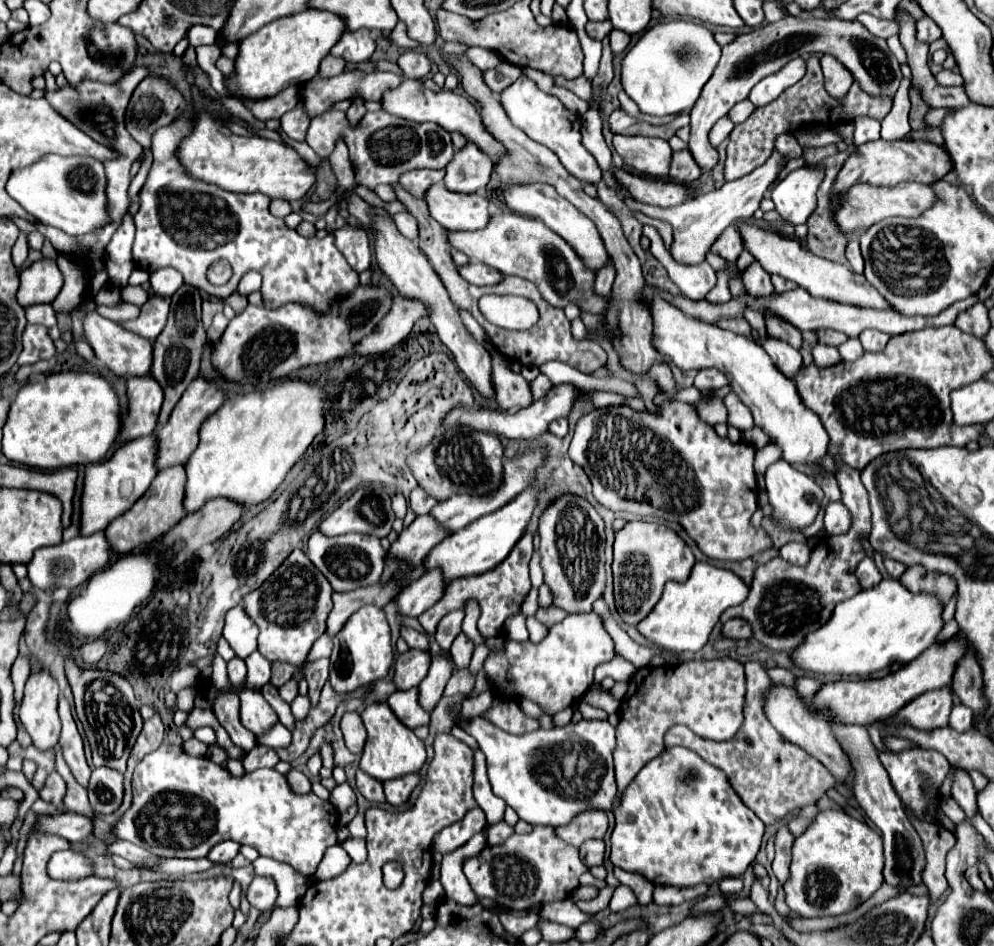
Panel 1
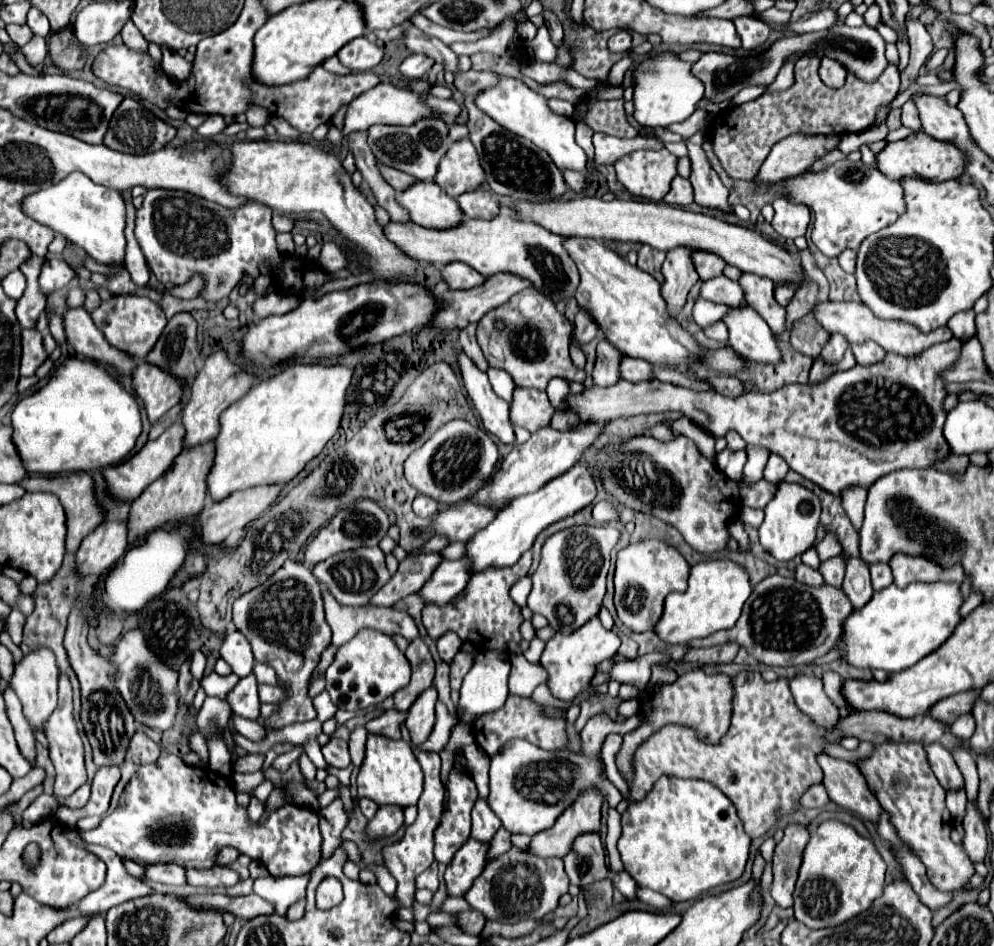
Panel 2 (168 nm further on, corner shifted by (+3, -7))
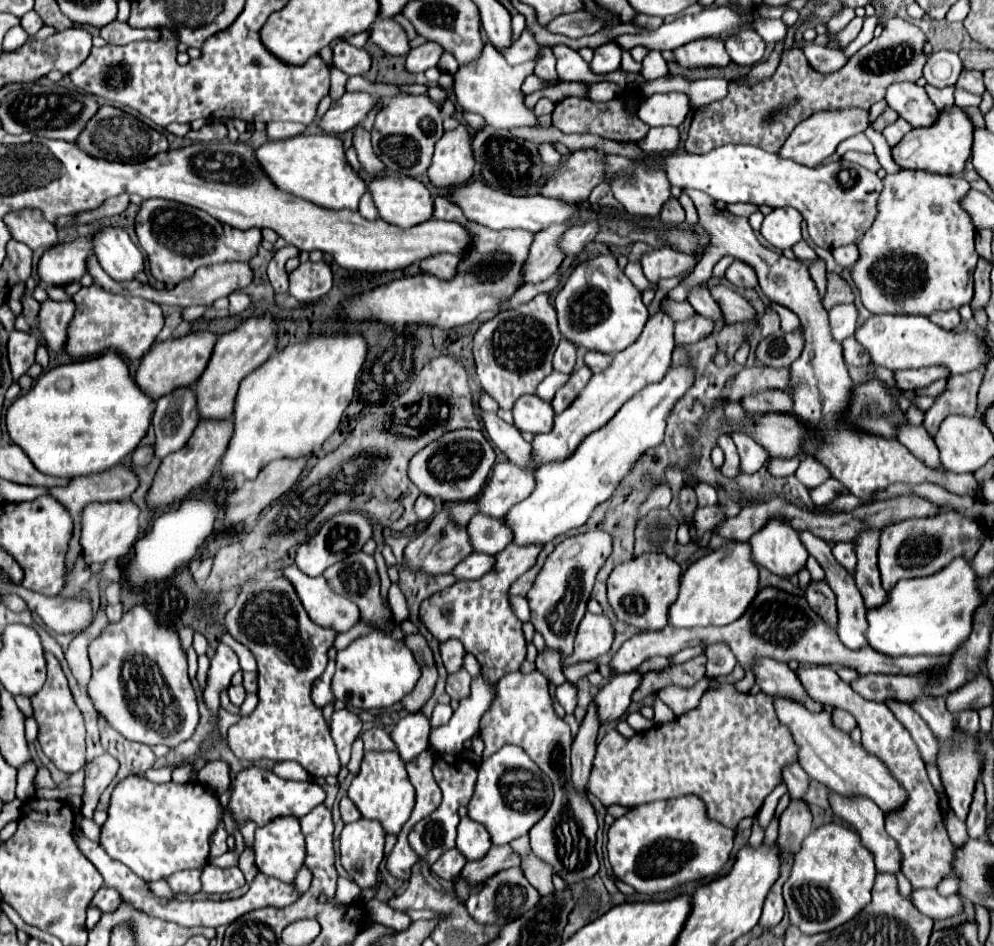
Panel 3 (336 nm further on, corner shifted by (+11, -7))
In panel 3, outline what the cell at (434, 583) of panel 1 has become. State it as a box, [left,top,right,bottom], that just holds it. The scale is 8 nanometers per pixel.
[450,552,494,580]

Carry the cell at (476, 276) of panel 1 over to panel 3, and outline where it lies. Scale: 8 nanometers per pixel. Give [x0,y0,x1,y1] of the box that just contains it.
[420,256,460,280]

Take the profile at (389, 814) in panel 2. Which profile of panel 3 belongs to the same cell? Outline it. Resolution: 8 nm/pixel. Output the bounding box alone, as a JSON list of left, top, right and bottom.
[340,820,384,888]

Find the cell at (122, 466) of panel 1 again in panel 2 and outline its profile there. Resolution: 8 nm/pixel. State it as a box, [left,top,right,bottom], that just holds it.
[104,422,184,500]

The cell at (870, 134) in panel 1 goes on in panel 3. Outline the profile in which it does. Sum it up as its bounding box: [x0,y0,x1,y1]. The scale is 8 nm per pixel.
[852,170,978,318]

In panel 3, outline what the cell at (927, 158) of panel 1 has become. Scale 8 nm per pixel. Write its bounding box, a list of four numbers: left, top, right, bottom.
[892,106,972,174]

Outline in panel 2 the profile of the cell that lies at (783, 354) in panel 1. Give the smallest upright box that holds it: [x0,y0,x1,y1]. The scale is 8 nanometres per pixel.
[722,304,780,362]

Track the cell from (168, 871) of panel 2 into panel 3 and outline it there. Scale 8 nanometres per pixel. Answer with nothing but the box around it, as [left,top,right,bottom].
[166,872,200,894]

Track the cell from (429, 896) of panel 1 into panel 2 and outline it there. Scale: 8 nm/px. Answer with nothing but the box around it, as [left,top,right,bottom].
[446,840,488,896]

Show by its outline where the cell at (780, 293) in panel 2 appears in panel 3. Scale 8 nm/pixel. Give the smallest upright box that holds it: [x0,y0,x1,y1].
[770,302,800,332]

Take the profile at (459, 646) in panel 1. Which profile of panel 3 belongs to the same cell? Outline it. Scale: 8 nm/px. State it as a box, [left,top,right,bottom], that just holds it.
[446,668,472,700]

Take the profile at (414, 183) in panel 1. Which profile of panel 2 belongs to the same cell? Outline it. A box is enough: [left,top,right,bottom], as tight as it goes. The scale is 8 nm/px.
[378,162,416,192]

